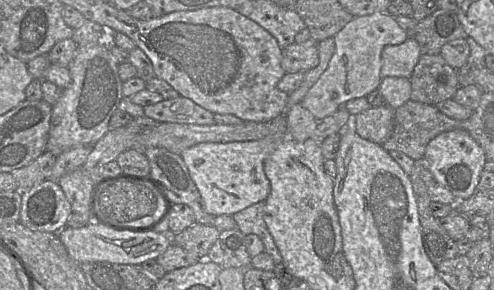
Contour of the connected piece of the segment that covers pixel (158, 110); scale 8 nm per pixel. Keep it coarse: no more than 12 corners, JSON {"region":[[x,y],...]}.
{"region":[[178,96],[147,105],[159,123],[215,124],[214,113]]}

